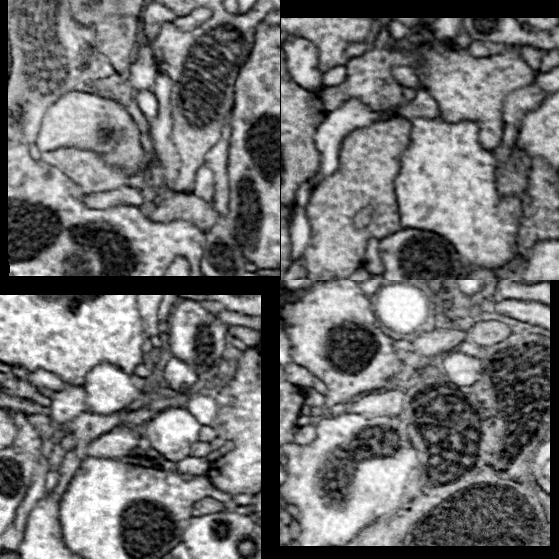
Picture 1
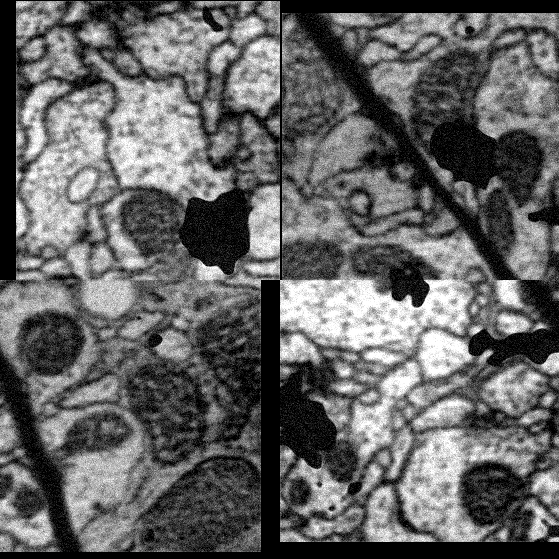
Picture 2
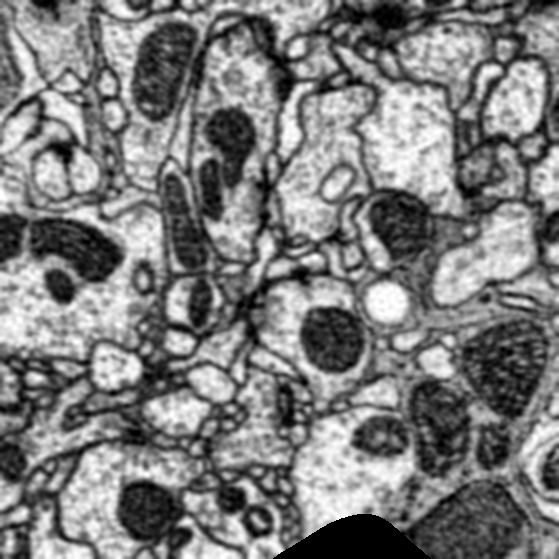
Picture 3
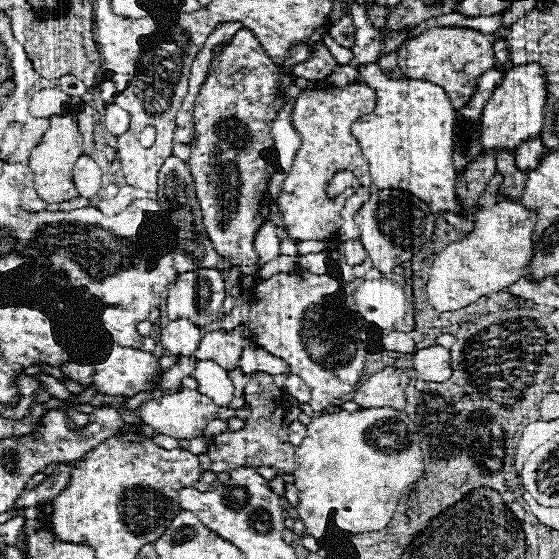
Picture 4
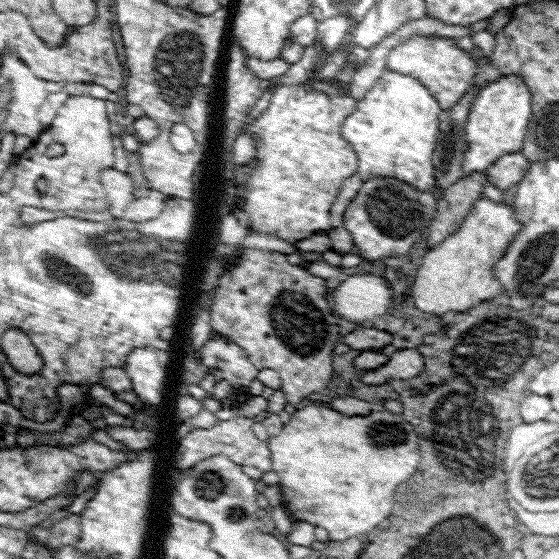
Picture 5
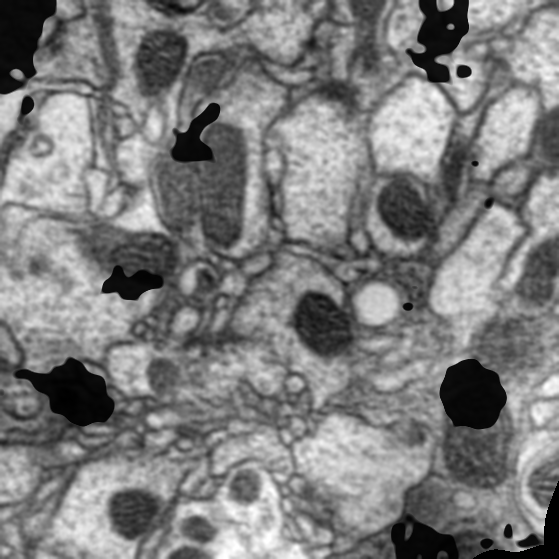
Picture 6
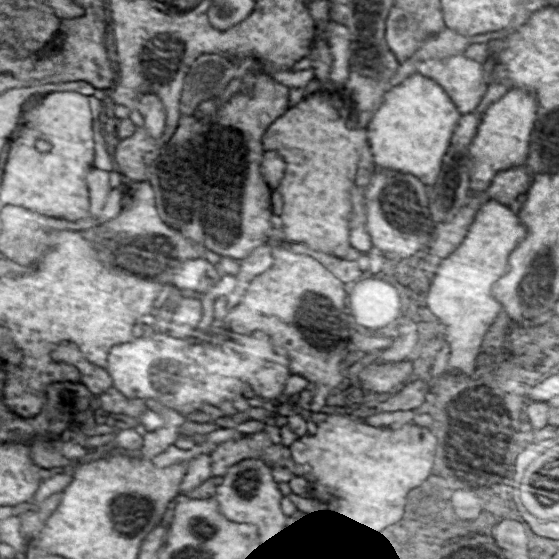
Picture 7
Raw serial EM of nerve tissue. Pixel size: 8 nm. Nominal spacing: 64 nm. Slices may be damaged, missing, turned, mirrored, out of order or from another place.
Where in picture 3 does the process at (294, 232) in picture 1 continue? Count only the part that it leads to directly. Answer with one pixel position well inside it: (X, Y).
(273, 209)

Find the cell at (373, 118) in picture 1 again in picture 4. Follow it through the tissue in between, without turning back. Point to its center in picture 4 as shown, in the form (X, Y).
(287, 140)

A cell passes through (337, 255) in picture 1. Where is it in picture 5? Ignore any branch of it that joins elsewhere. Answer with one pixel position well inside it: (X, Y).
(305, 157)

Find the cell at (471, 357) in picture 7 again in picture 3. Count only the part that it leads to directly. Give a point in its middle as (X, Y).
(507, 247)

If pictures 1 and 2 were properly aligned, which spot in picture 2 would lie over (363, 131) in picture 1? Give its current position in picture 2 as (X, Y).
(68, 100)

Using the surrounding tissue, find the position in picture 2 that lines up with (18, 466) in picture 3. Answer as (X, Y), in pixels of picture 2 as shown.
(351, 464)

